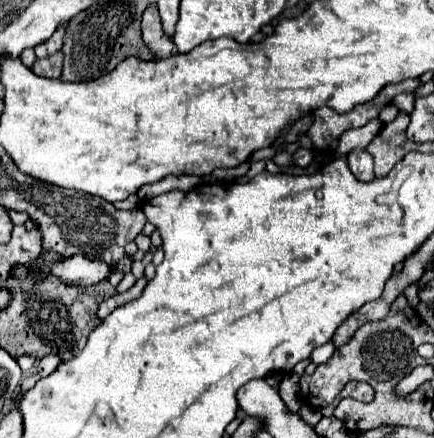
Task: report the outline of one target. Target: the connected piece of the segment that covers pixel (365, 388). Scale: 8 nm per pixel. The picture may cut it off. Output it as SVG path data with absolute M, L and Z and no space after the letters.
M349 382L341 390L339 398L355 398L355 400L361 400L361 402L371 402L375 398L375 390L367 382Z

